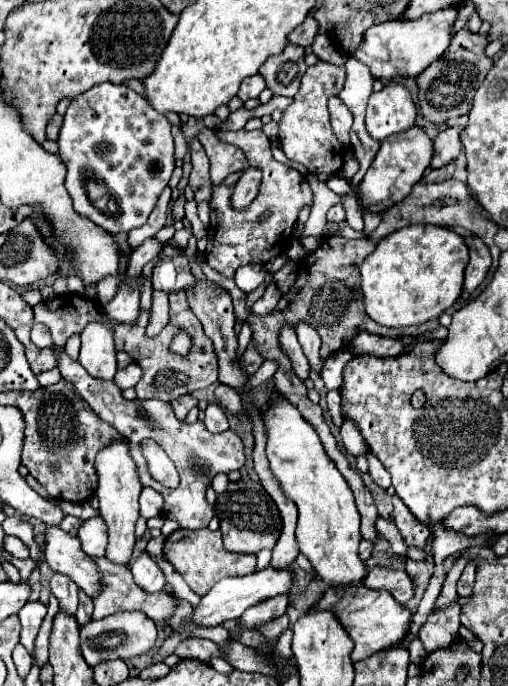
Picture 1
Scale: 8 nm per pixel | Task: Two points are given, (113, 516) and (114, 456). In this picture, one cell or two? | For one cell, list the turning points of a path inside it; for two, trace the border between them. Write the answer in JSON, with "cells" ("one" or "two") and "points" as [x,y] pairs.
{"cells":"one","points":[[110,487]]}

